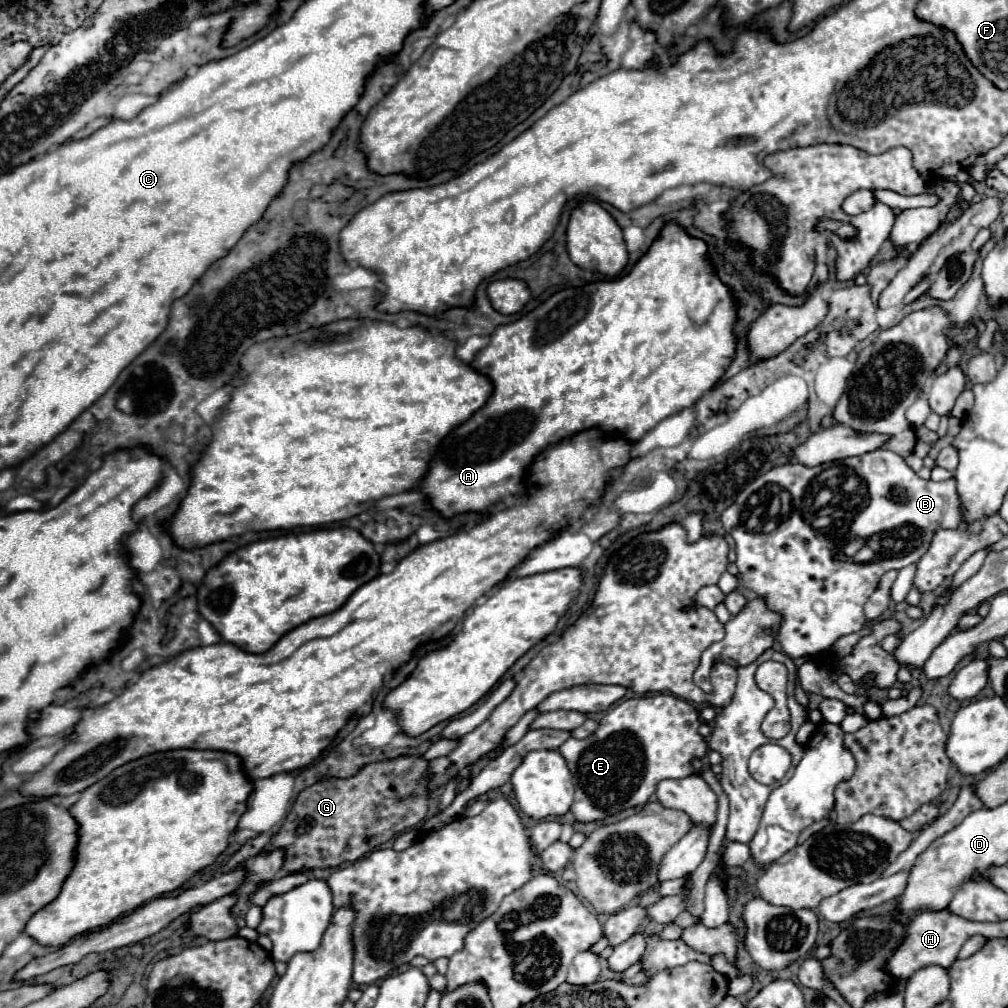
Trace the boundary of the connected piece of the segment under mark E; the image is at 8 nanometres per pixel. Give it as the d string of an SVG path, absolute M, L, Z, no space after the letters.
M659 693L651 697L633 697L621 701L603 715L597 731L591 737L567 739L559 747L559 753L565 757L575 783L575 801L571 805L575 819L581 823L599 821L623 809L645 805L649 797L655 793L659 781L683 779L693 775L695 769L691 767L691 759L693 757L701 759L707 753L707 741L697 731L699 725L701 725L699 711L689 701L679 699L675 695Z

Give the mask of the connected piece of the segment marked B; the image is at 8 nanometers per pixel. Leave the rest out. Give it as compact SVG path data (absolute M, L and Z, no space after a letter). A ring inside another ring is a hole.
M871 451L859 457L847 457L843 461L831 461L819 467L805 467L797 463L781 465L747 485L733 505L721 515L723 527L735 541L736 561L740 579L759 597L767 599L767 605L785 617L779 629L779 645L789 657L817 655L833 647L833 643L849 633L855 633L867 621L863 605L877 589L879 579L891 569L903 569L909 563L917 563L925 549L929 549L931 537L937 529L955 529L961 523L961 501L957 495L955 479L935 483L921 479L903 457L893 451ZM823 489L837 489L835 497L827 505L817 505L817 495ZM837 527L845 527L845 537L869 539L883 533L881 555L893 555L879 561L855 563L851 559L837 559Z

